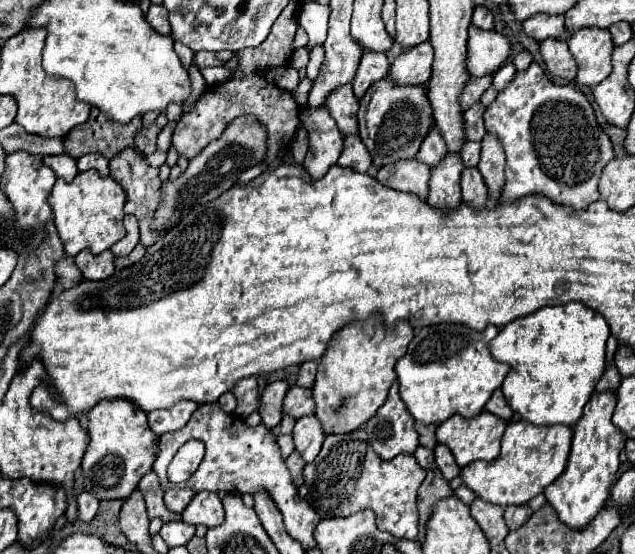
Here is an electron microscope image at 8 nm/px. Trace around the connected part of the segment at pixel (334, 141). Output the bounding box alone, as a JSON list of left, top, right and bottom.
[299,107,343,179]

